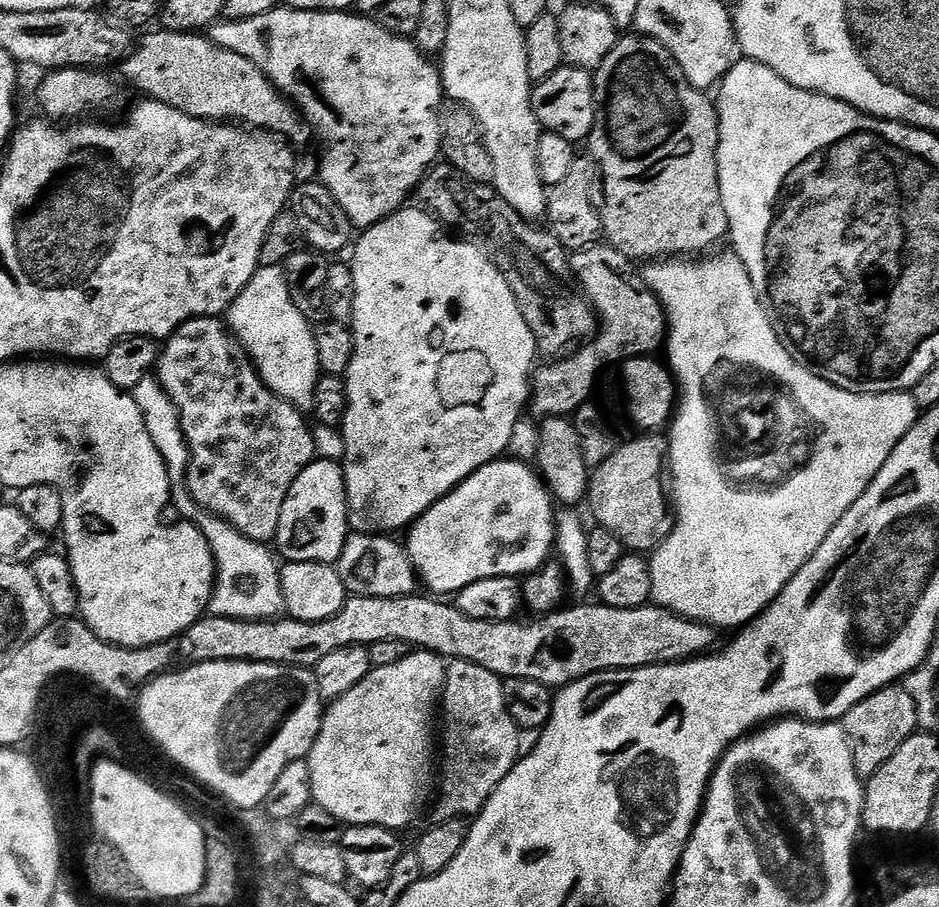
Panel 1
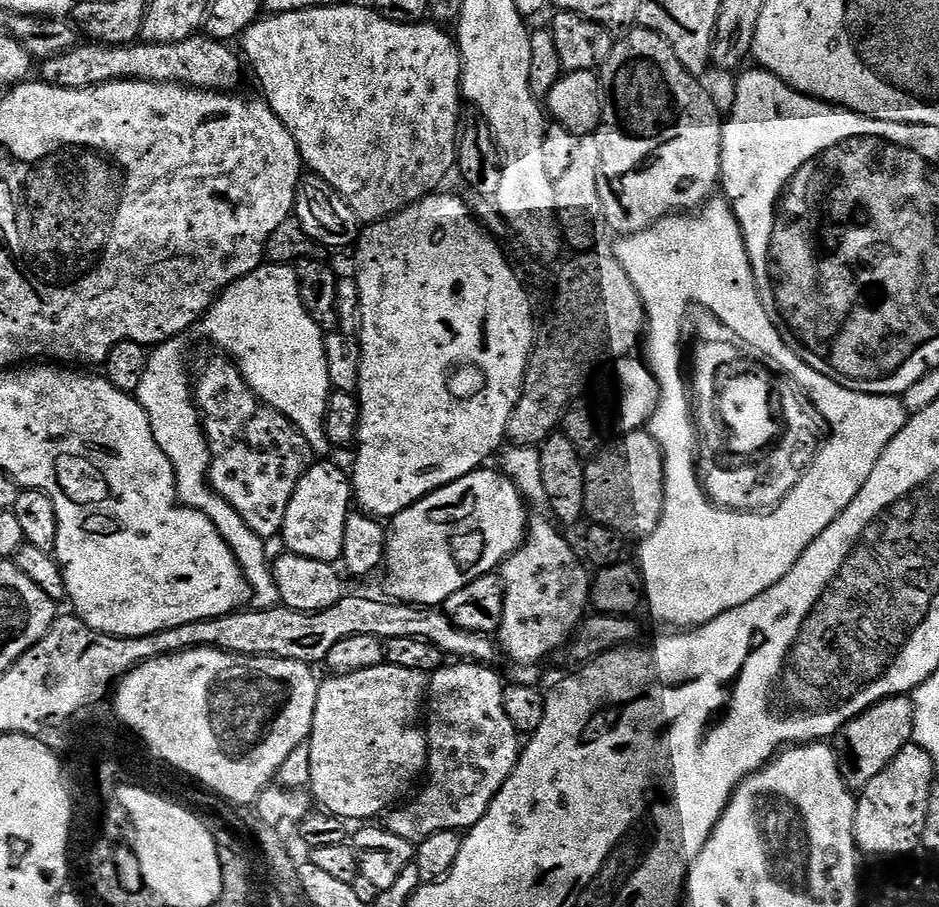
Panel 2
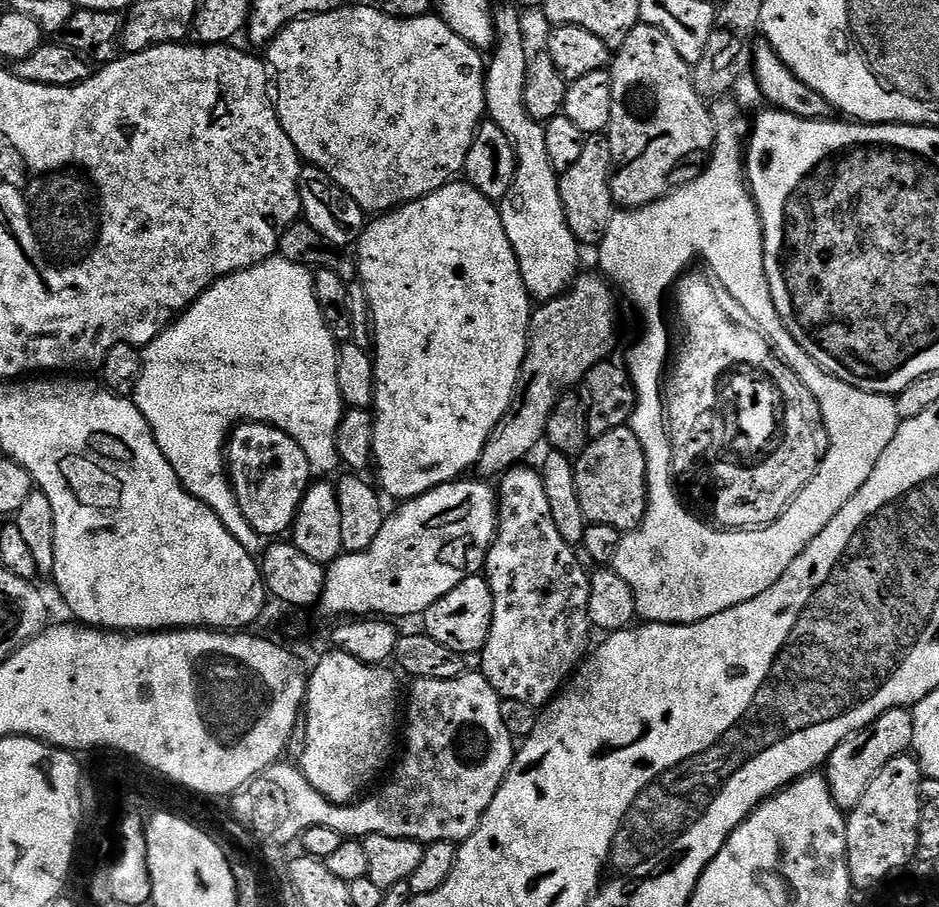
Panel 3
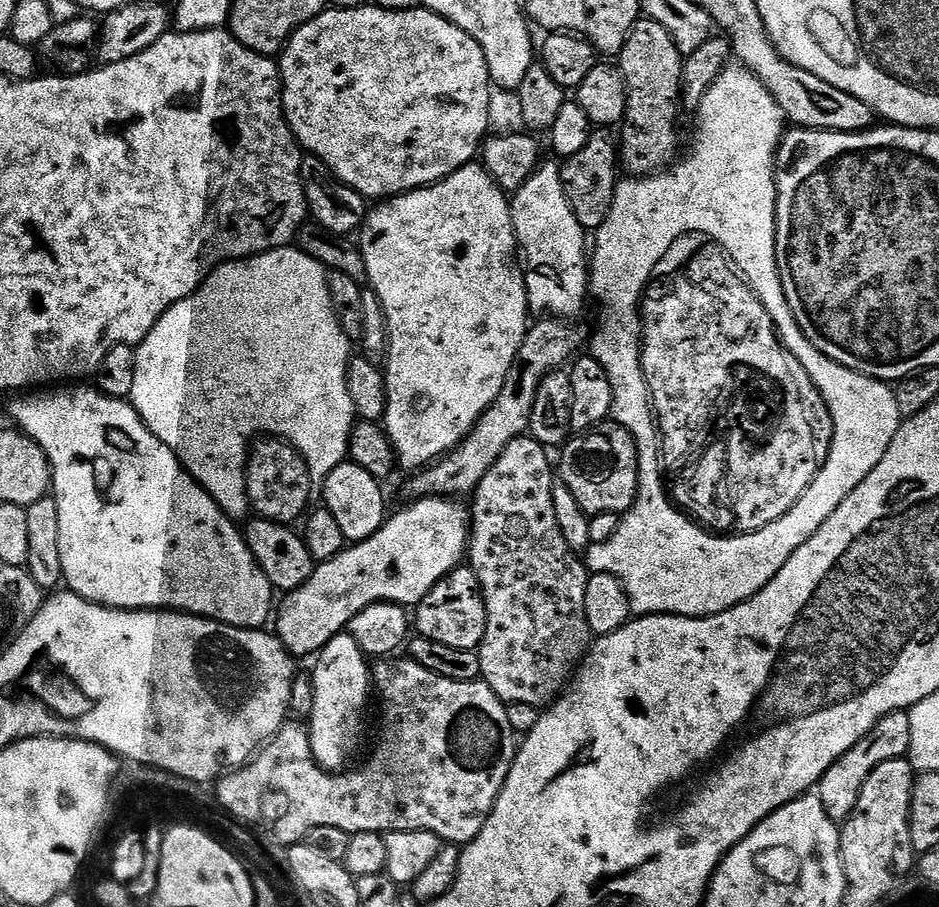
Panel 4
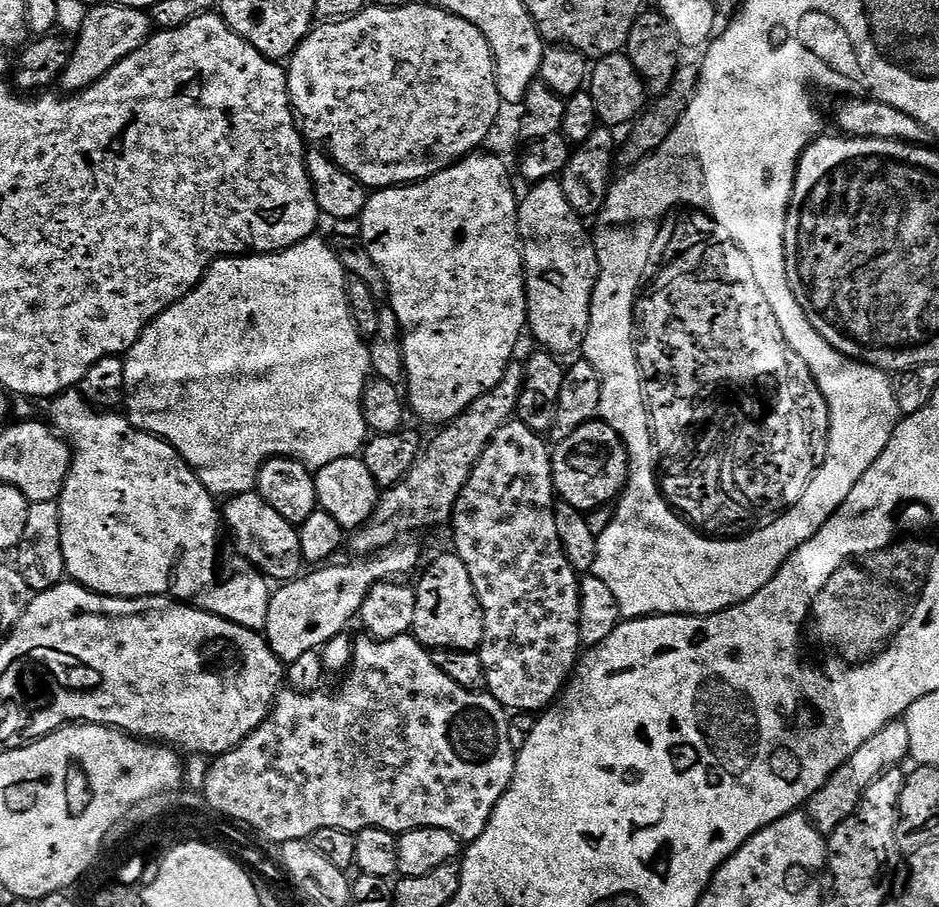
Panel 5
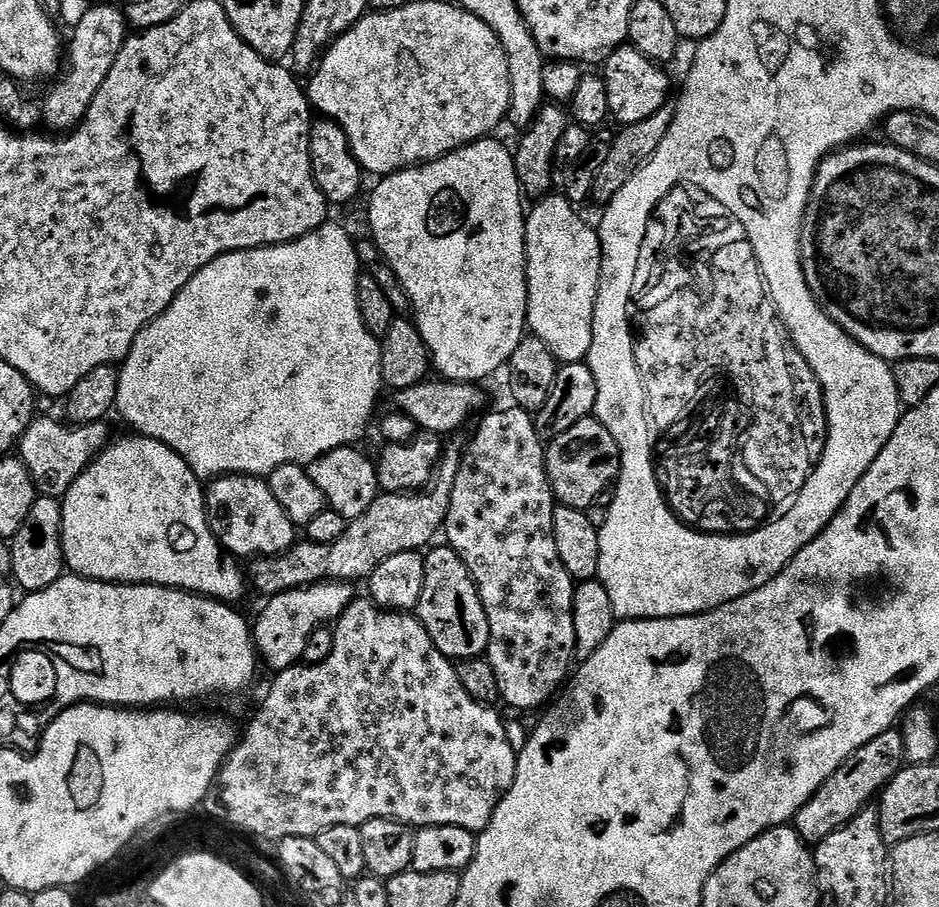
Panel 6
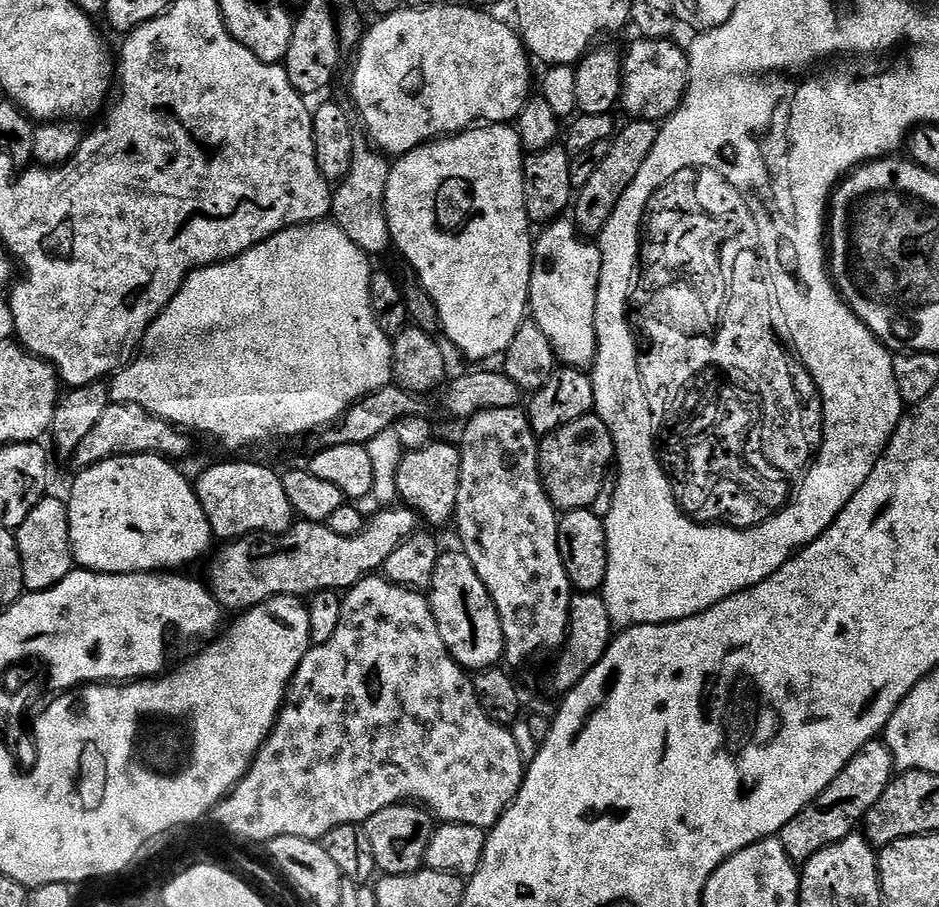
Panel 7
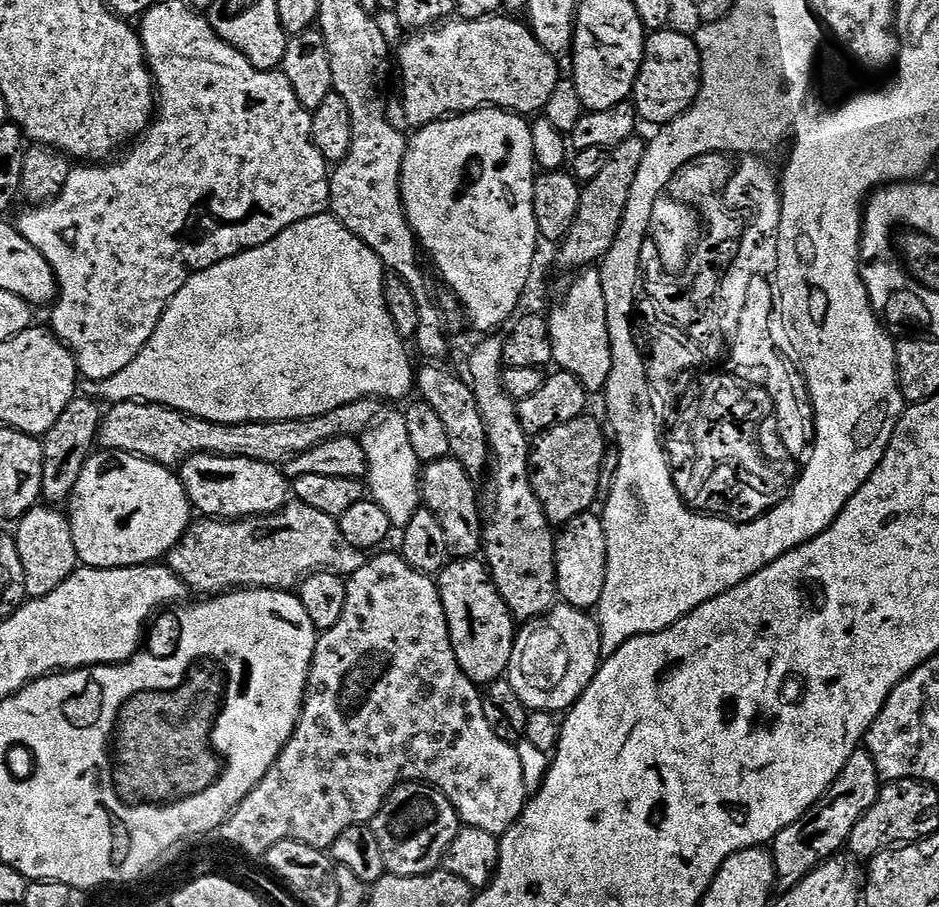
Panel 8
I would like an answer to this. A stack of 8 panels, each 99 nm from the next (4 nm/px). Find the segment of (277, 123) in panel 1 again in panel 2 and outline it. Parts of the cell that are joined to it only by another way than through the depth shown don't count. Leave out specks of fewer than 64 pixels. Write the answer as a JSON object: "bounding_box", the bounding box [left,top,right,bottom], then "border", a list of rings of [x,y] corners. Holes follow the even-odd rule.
{"bounding_box":[39,34,240,92],"border":[[[197,34],[173,44],[137,42],[110,48],[95,42],[85,43],[43,61],[39,79],[62,90],[86,90],[115,80],[152,80],[156,84],[183,84],[213,92],[232,92],[240,84],[239,55],[231,52],[227,43],[214,40],[207,34]]]}

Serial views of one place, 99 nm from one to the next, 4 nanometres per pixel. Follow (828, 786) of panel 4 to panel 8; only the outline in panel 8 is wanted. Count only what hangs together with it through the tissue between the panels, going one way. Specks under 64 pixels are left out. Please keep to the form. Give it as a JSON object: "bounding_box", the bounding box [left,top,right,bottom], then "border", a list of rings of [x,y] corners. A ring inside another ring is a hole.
{"bounding_box":[770,747,882,890],"border":[[[867,747],[857,748],[854,754],[850,754],[846,766],[842,766],[840,777],[824,791],[824,796],[818,798],[818,802],[814,802],[814,806],[802,814],[802,818],[790,822],[790,826],[786,826],[786,830],[782,830],[772,841],[770,851],[776,864],[779,887],[784,890],[794,887],[817,866],[837,855],[847,845],[852,827],[880,797],[881,787],[882,781],[878,766],[874,766],[874,758],[868,753]]]}

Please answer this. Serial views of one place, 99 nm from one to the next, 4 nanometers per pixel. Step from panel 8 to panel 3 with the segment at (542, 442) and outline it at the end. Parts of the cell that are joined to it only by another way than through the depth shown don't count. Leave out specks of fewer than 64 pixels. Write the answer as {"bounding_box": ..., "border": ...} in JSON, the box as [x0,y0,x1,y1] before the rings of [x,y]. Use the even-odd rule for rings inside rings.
{"bounding_box":[574,427,648,534],"border":[[[631,427],[615,428],[589,439],[574,463],[578,502],[582,502],[582,514],[589,522],[609,524],[622,534],[640,526],[648,509],[648,471],[642,442]]]}

